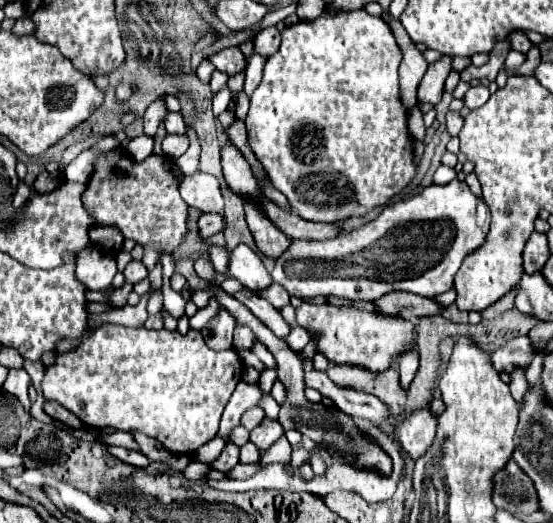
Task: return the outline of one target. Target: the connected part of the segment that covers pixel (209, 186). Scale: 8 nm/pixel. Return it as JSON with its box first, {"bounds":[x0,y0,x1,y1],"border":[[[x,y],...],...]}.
{"bounds":[181,172,225,214],"border":[[[195,172],[191,176],[183,176],[181,196],[183,196],[183,200],[187,200],[189,206],[199,208],[201,212],[221,214],[223,206],[225,206],[217,178],[211,174],[205,174],[205,172]]]}

